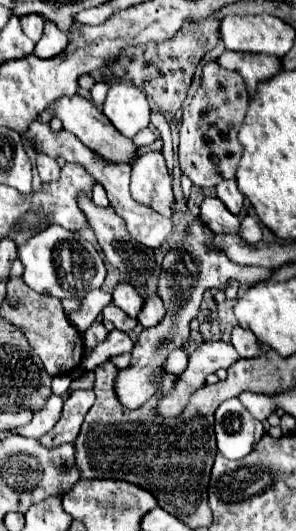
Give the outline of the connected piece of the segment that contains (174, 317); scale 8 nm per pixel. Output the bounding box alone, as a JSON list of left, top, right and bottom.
[115,218,273,408]

